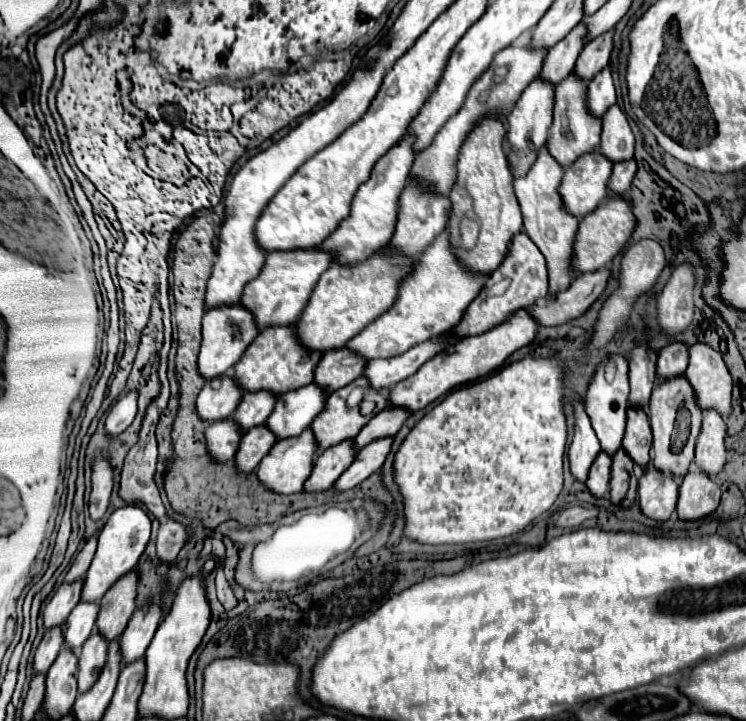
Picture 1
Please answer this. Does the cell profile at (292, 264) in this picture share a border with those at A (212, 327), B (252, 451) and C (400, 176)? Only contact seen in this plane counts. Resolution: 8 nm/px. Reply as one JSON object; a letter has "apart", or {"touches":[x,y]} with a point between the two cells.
{"A":{"touches":[251,312]},"B":"apart","C":{"touches":[326,249]}}

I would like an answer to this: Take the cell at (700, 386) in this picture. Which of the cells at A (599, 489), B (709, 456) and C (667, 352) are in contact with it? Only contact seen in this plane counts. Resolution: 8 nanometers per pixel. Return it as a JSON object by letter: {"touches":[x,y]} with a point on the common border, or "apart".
{"A":"apart","B":{"touches":[716,411]},"C":{"touches":[687,360]}}

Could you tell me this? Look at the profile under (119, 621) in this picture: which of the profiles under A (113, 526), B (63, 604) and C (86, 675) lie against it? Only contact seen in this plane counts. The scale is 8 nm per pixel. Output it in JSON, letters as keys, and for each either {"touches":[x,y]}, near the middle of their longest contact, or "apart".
{"A":{"touches":[114,582]},"B":"apart","C":{"touches":[102,634]}}

